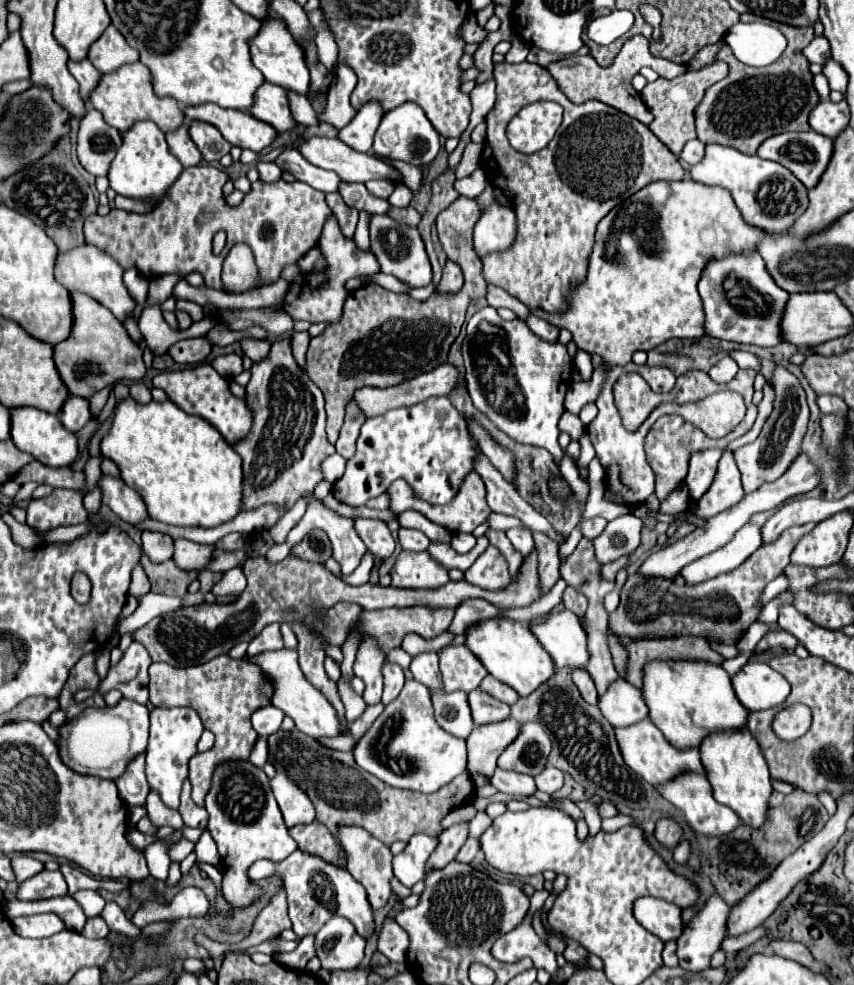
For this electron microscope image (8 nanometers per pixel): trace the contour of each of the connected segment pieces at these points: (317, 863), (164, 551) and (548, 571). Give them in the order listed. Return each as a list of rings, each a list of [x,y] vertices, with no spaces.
[[[296,850],[284,862],[274,864],[270,860],[260,860],[248,868],[248,878],[252,880],[262,880],[270,876],[282,878],[282,884],[288,892],[288,915],[292,920],[294,932],[300,938],[316,934],[316,930],[320,930],[336,914],[348,918],[362,938],[368,940],[374,934],[376,926],[374,926],[370,902],[366,898],[366,890],[342,866],[334,866],[318,856],[310,856]]]
[[[146,530],[146,532],[142,532],[142,552],[152,562],[166,562],[172,558],[174,540],[168,534]]]
[[[536,532],[534,542],[538,548],[538,574],[540,574],[540,584],[546,592],[556,584],[560,578],[560,558],[558,558],[558,542],[548,538],[546,534]]]

